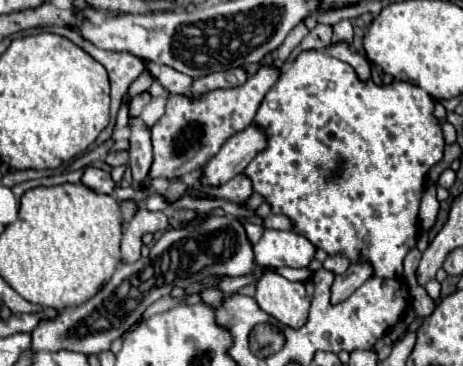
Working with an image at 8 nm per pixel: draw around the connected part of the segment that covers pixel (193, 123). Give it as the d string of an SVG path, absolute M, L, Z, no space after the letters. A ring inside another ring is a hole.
M274 64L262 66L256 74L248 76L246 84L226 90L212 90L202 96L186 96L186 94L168 94L166 96L166 112L164 116L152 126L152 148L154 148L154 160L150 166L150 180L152 178L166 178L166 180L178 180L184 174L200 170L220 148L222 144L246 130L254 114L270 90L274 82L280 78L280 68Z

